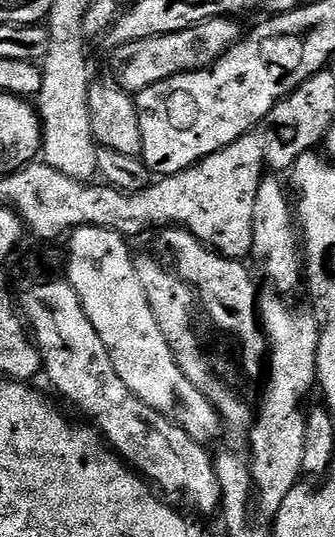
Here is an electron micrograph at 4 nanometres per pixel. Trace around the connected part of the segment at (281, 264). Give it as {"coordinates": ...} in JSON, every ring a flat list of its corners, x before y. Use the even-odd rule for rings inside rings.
{"coordinates":[[267,175,261,181,256,193,255,217,254,217,254,243,252,256,263,259,266,273,271,277,272,285,280,294,288,295,303,283,303,261,299,246,299,235,295,226,293,209,289,207,289,201,285,195,282,183,277,179,278,176]]}

